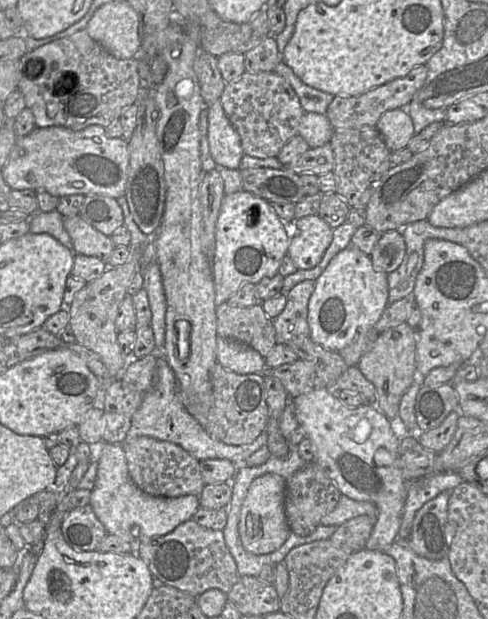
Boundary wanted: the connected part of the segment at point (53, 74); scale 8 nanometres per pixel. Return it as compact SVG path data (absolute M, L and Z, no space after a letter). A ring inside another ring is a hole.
M85 29L70 36L50 42L27 52L19 60L19 81L17 90L24 97L26 108L30 109L35 118L37 128L60 126L72 131L80 131L90 125L108 127L120 118L123 111L134 104L140 95L141 82L138 73L138 59L117 59L93 40ZM65 73L75 73L76 82L70 89L62 89L60 82ZM48 102L57 105L57 112L50 117L46 112Z

